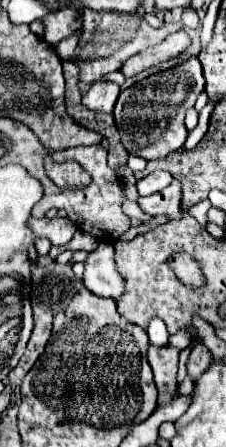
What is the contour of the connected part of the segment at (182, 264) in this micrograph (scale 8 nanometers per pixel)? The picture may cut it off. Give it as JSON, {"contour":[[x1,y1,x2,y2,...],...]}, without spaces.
{"contour":[[178,253,178,257,170,259,170,265,174,267,174,273,178,275,178,279,182,279,182,283,186,285,202,285,202,273,196,261,192,261,186,253]]}

